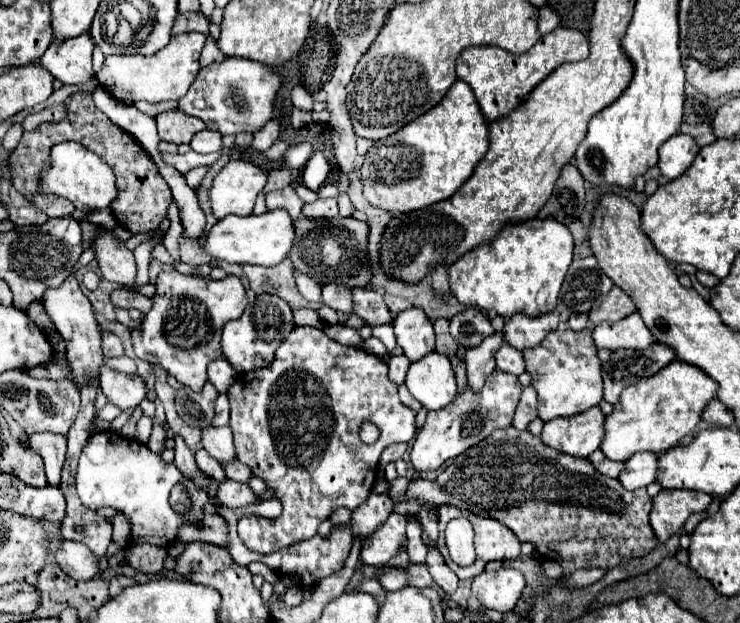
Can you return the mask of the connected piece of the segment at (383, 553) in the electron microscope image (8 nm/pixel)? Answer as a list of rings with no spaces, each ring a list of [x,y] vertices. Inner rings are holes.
[[[390,514],[390,518],[366,540],[360,550],[362,564],[368,566],[382,566],[388,564],[392,556],[396,556],[406,544],[404,534],[404,516]]]

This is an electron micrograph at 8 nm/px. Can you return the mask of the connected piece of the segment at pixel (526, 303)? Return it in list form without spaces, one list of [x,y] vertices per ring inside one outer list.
[[[550,216],[544,220],[532,218],[520,224],[506,224],[504,230],[498,232],[498,236],[490,244],[480,244],[472,248],[470,252],[462,254],[458,262],[450,266],[448,270],[450,292],[466,306],[496,312],[504,318],[510,318],[516,312],[522,312],[526,316],[540,316],[556,308],[558,292],[572,264],[572,252],[574,252],[574,240],[570,230]]]

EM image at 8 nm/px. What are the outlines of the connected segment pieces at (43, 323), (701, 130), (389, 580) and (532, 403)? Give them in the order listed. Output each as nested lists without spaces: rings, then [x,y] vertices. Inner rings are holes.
[[[32,302],[32,304],[28,306],[26,312],[31,320],[46,334],[50,334],[56,331],[50,321],[50,318],[48,318],[48,315],[44,310],[42,302]]]
[[[682,124],[680,132],[684,132],[684,134],[692,136],[692,138],[694,138],[694,142],[696,142],[700,148],[716,140],[716,136],[714,136],[714,132],[712,132],[710,124]]]
[[[390,568],[388,572],[384,572],[380,576],[380,586],[386,590],[386,592],[394,592],[394,590],[400,590],[404,586],[408,586],[408,580],[406,580],[406,572],[400,570],[400,568]]]
[[[526,386],[522,390],[522,396],[520,396],[520,402],[518,402],[518,408],[514,412],[514,418],[512,418],[512,426],[516,430],[526,430],[528,424],[536,418],[536,390],[532,386]]]

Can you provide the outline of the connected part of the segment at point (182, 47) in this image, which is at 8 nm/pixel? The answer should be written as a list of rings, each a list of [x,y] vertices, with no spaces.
[[[190,32],[190,34],[178,34],[170,38],[170,44],[158,50],[152,56],[108,56],[104,60],[102,70],[98,72],[98,80],[102,86],[118,100],[126,104],[134,104],[138,100],[148,102],[162,102],[162,100],[180,100],[190,84],[196,80],[200,72],[200,52],[204,48],[204,34]]]

